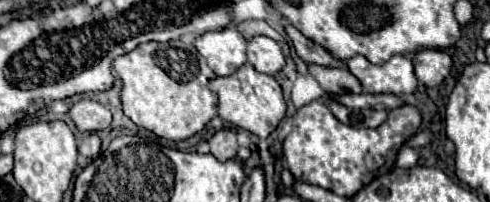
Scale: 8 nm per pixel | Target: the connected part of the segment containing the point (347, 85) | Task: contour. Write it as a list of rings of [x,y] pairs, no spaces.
[[[309,65],[309,71],[315,75],[319,85],[325,91],[343,95],[343,93],[363,93],[363,87],[359,79],[349,69],[337,69],[337,67],[319,67]]]

